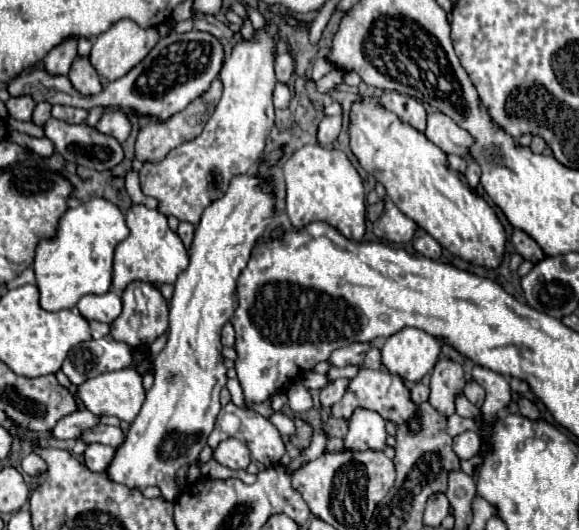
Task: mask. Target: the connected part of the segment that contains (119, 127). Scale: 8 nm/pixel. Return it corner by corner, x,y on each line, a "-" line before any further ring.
110,109
102,115
102,119
98,121
96,129
104,135
114,137
116,141
124,143
132,131
132,119
122,111
122,109

